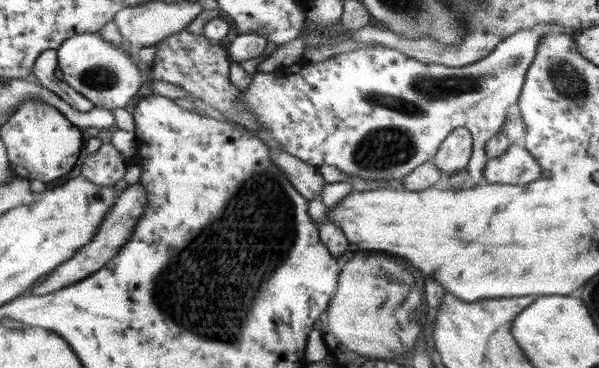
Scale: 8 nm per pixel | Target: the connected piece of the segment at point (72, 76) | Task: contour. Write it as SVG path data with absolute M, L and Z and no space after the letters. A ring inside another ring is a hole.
M97 33L73 35L56 50L58 67L63 73L63 81L82 93L95 106L105 109L124 108L145 78L134 54L131 56Z

